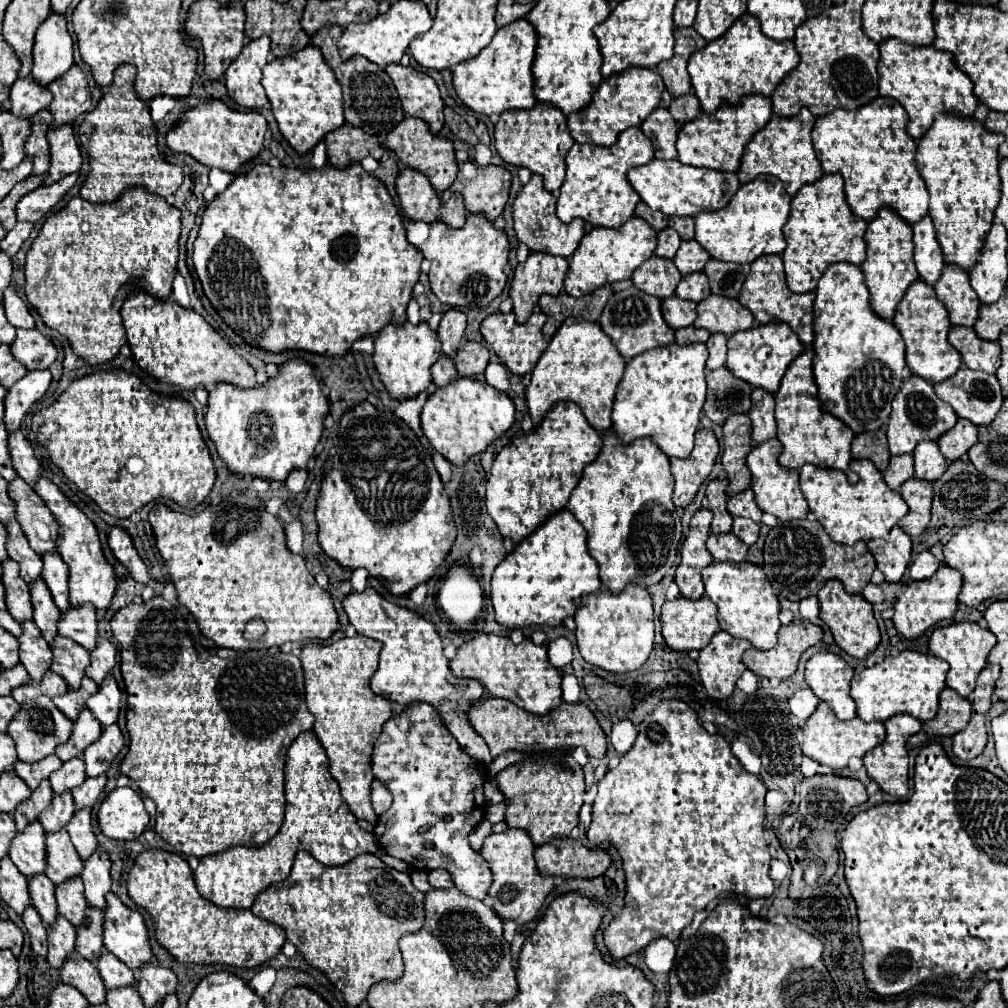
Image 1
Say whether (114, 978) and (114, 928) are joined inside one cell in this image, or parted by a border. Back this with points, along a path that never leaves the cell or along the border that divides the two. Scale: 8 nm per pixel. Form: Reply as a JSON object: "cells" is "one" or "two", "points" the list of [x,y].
{"cells":"two","points":[[105,950],[113,953],[113,955],[115,955],[117,959],[123,961],[123,963],[127,965],[129,969],[132,969],[135,972]]}

